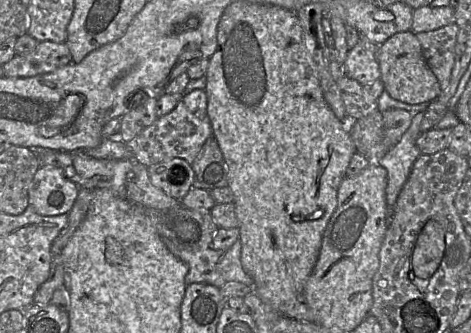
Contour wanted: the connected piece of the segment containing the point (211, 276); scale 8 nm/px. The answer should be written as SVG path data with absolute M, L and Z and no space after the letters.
M167 237L161 238L174 256L188 264L186 287L192 283L206 283L221 288L231 281L253 287L252 277L242 267L240 239L224 250L214 250L211 247L202 250L186 250L177 247Z

